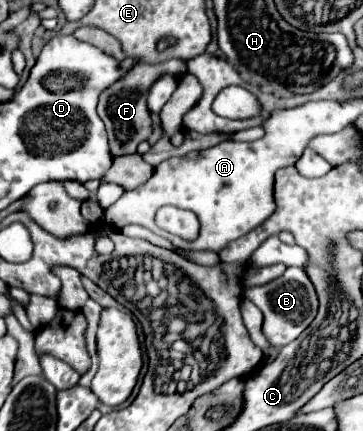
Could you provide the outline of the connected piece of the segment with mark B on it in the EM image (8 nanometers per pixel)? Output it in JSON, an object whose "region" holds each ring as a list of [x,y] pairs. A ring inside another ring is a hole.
{"region":[[[287,268],[281,278],[269,282],[269,284],[243,288],[243,296],[247,296],[247,300],[251,300],[257,308],[261,308],[261,312],[265,316],[263,334],[277,348],[293,342],[313,322],[313,318],[317,314],[315,288],[301,268]]]}

